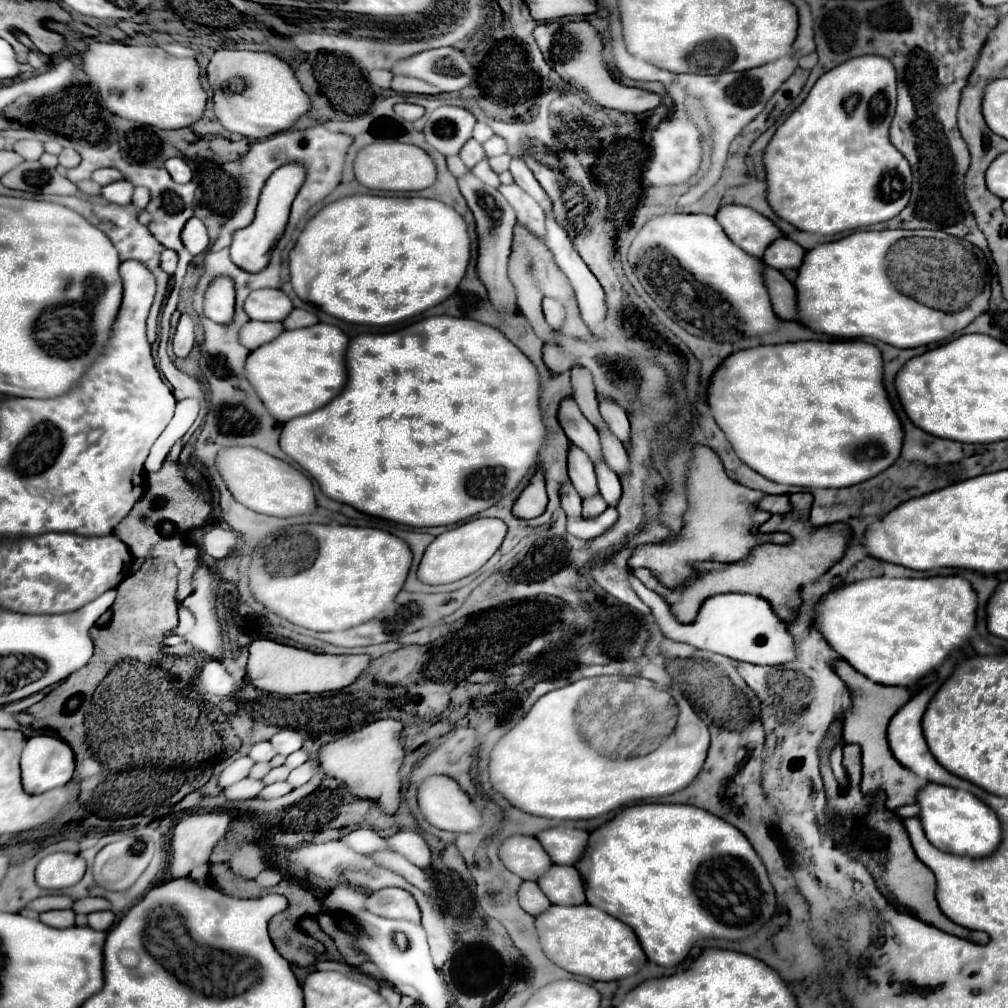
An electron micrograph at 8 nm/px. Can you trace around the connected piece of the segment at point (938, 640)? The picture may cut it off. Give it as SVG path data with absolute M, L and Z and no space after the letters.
M958 575L890 579L872 577L832 589L814 609L814 627L858 673L880 685L910 685L940 667L950 651L970 641L976 593Z

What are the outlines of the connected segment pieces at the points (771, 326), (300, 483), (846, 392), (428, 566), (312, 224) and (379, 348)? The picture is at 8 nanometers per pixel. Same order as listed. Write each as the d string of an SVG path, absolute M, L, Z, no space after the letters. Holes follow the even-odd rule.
M666 213L650 219L638 241L644 247L660 247L672 255L682 269L694 273L696 281L702 281L716 293L720 293L732 307L736 319L742 323L744 335L762 335L776 329L776 315L772 311L768 291L762 281L762 261L742 253L724 233L724 229L710 215L686 215Z
M254 447L220 449L216 457L216 465L232 497L256 513L274 515L274 517L296 517L296 515L312 513L316 509L316 499L310 479L298 469L294 469L292 465L260 449Z
M796 341L736 351L710 377L708 405L738 459L784 485L850 487L888 469L902 449L902 425L882 385L882 355L864 341Z
M484 517L472 519L460 527L444 531L424 551L416 577L418 581L428 585L442 585L464 579L474 571L478 571L494 555L494 551L502 545L504 537L506 537L506 523L500 519L484 519Z
M352 195L318 211L300 233L290 251L290 283L294 293L318 305L324 313L356 325L388 325L448 299L462 281L470 259L470 239L464 219L448 205L434 199L396 201L378 195Z
M438 315L438 317L426 317L404 331L386 333L386 335L358 335L348 345L346 371L348 371L348 381L346 381L342 393L336 395L322 409L302 415L302 417L294 417L288 423L284 423L282 437L280 437L282 451L290 459L294 459L304 471L308 471L318 481L322 493L330 499L348 503L362 513L368 513L368 515L374 515L380 519L388 519L394 523L410 525L410 527L452 525L452 523L458 523L470 515L476 515L476 513L496 505L504 495L514 491L518 481L538 461L538 453L540 453L540 447L544 445L544 437L546 437L546 427L542 423L542 411L538 405L538 397L540 397L538 371L516 345L512 345L498 329L494 329L490 325L484 325L480 321L466 319L466 317ZM476 469L490 469L490 471L488 471L488 475L482 477L484 483L482 483L480 495L474 497L466 489L466 481L472 473L476 473Z

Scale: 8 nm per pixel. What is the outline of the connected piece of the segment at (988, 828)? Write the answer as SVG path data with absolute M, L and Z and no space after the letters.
M928 783L920 789L916 805L920 807L920 821L928 841L946 853L964 857L986 857L1000 845L1002 829L996 813L968 791Z

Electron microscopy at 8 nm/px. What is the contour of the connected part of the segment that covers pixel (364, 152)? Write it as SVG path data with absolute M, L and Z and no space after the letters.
M372 143L358 151L354 159L356 181L380 191L420 191L436 181L436 167L426 151L408 143Z

